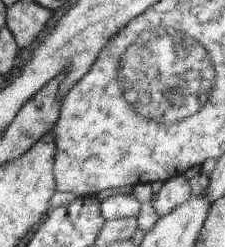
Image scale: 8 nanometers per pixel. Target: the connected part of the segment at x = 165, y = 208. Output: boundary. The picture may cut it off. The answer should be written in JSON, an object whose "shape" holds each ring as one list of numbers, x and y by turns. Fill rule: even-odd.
{"shape":[[184,175,170,177,163,182,163,186,152,201,153,209,160,215,171,213,174,207,187,203,192,196,191,185]]}

